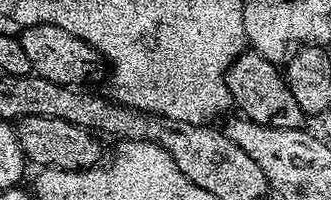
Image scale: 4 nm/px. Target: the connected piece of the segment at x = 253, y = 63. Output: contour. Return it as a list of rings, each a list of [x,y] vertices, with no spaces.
[[[243,52],[228,68],[226,87],[233,109],[241,117],[268,128],[303,129],[304,115],[300,104],[296,104],[296,99],[288,88],[285,73],[275,63],[264,60],[264,56]]]

